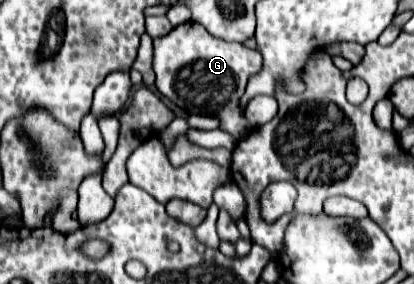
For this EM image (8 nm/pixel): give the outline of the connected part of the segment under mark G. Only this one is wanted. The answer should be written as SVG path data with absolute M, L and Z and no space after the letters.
M185 22L173 28L167 36L155 38L153 44L153 72L157 78L157 90L189 114L219 116L221 126L225 126L225 130L235 140L241 140L249 132L249 122L239 110L239 98L243 96L251 74L259 72L263 64L259 52L239 42L225 42L215 38L195 22Z

